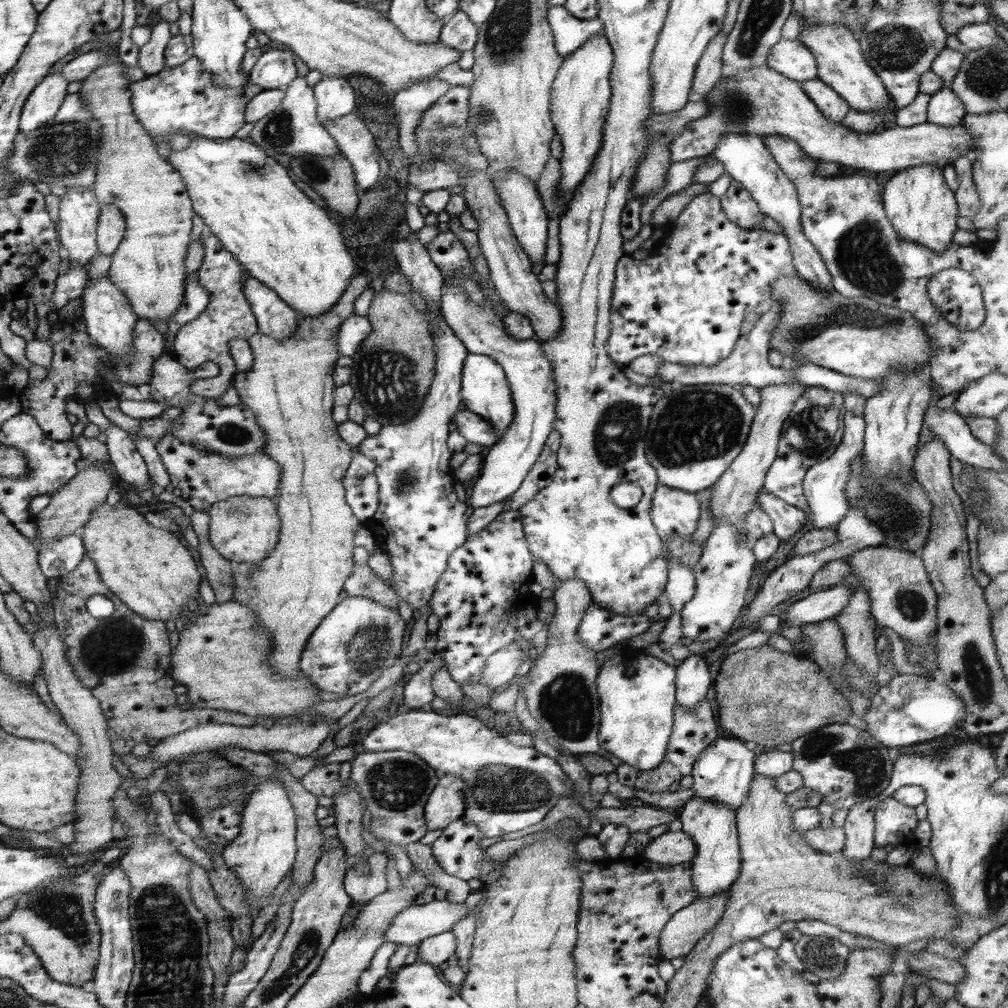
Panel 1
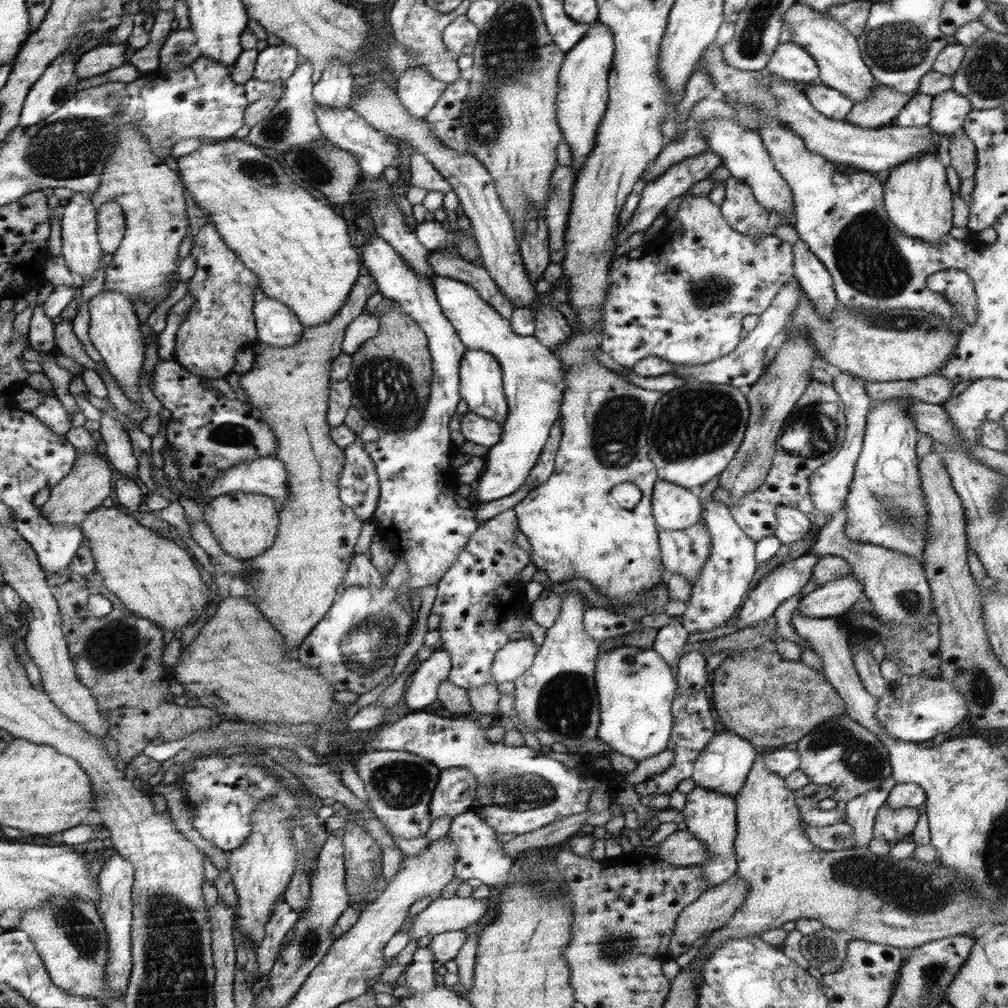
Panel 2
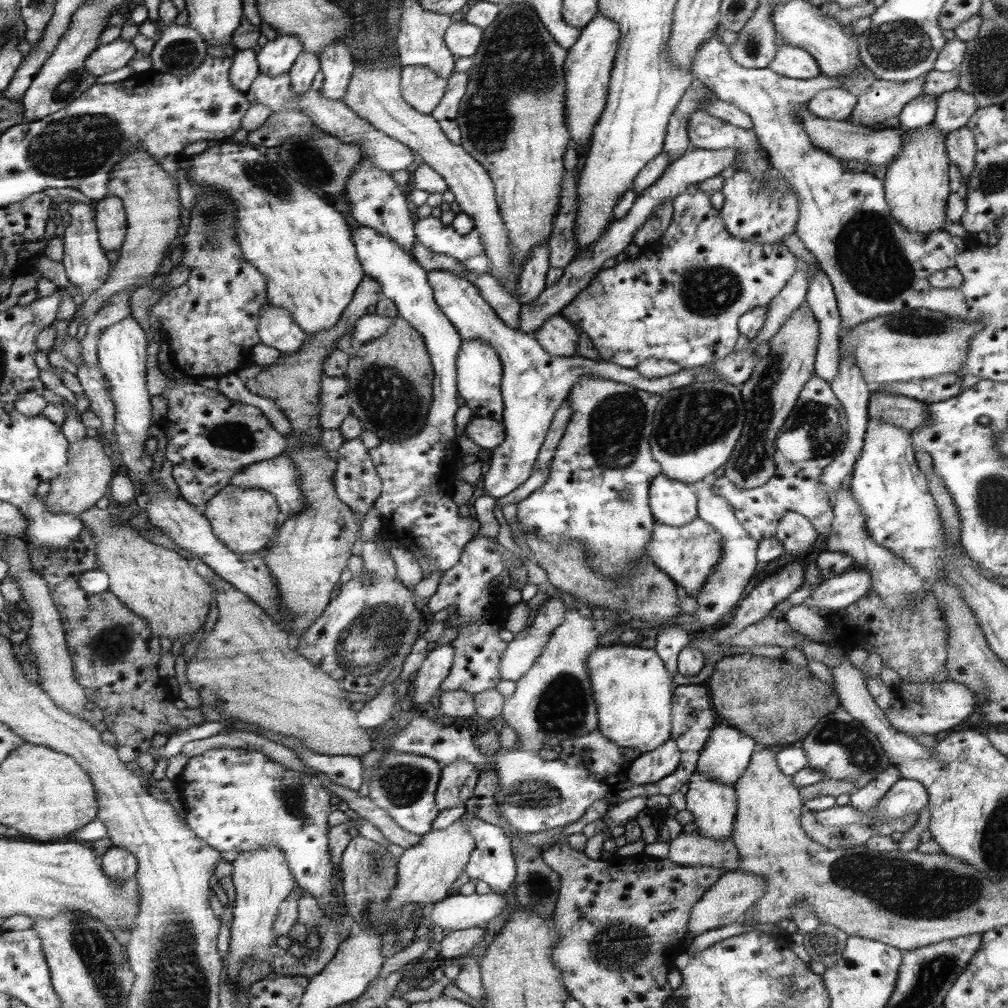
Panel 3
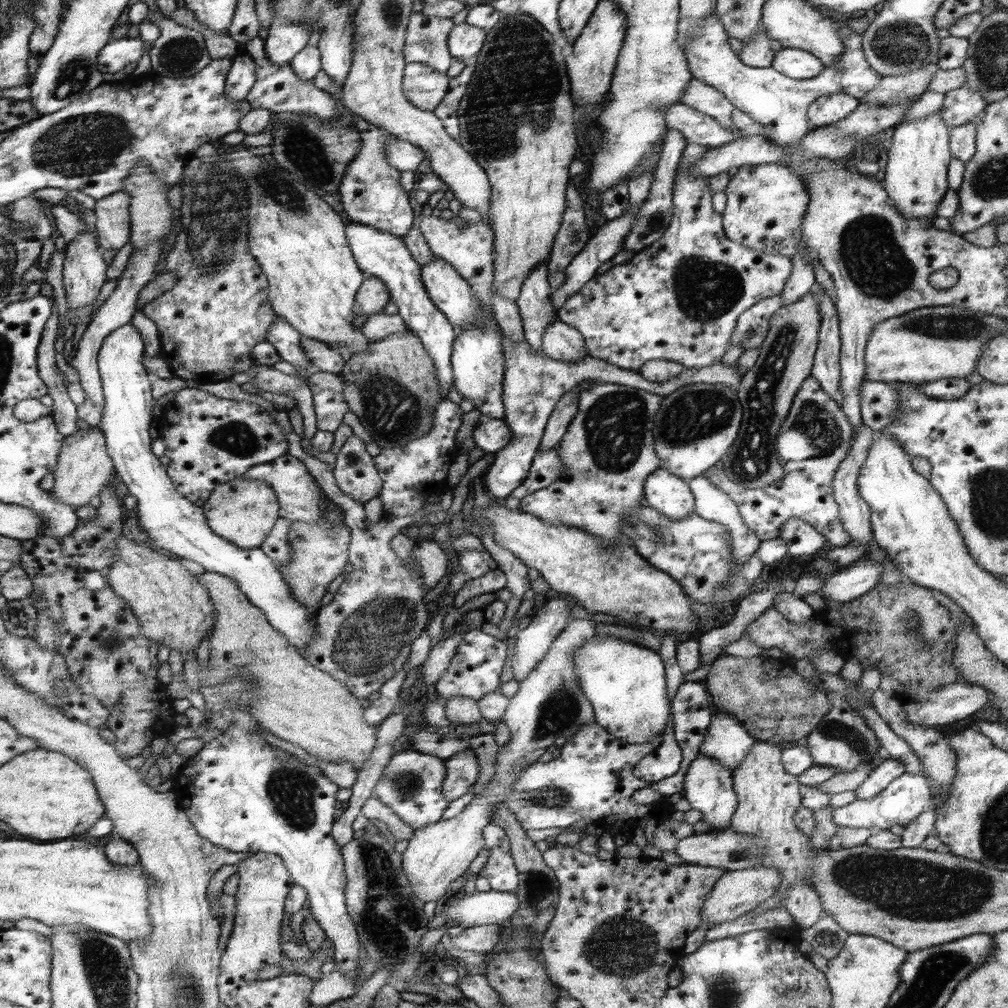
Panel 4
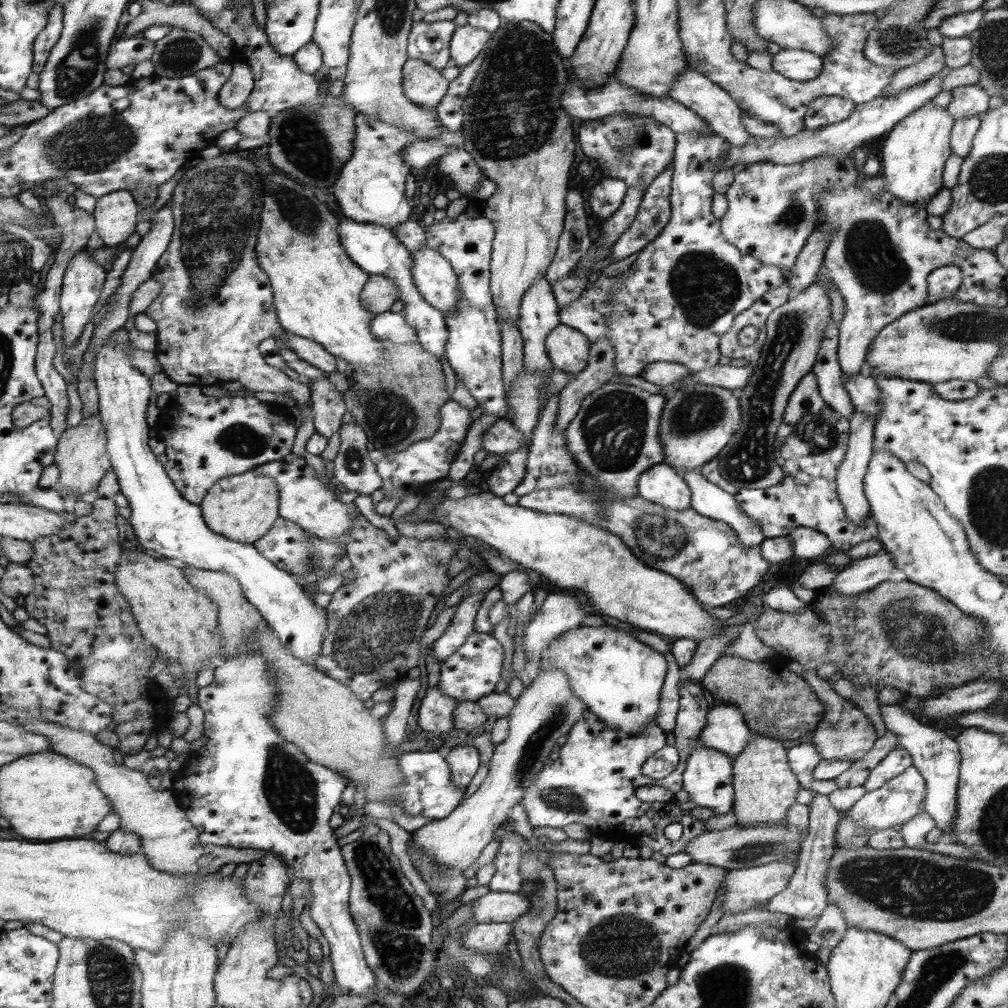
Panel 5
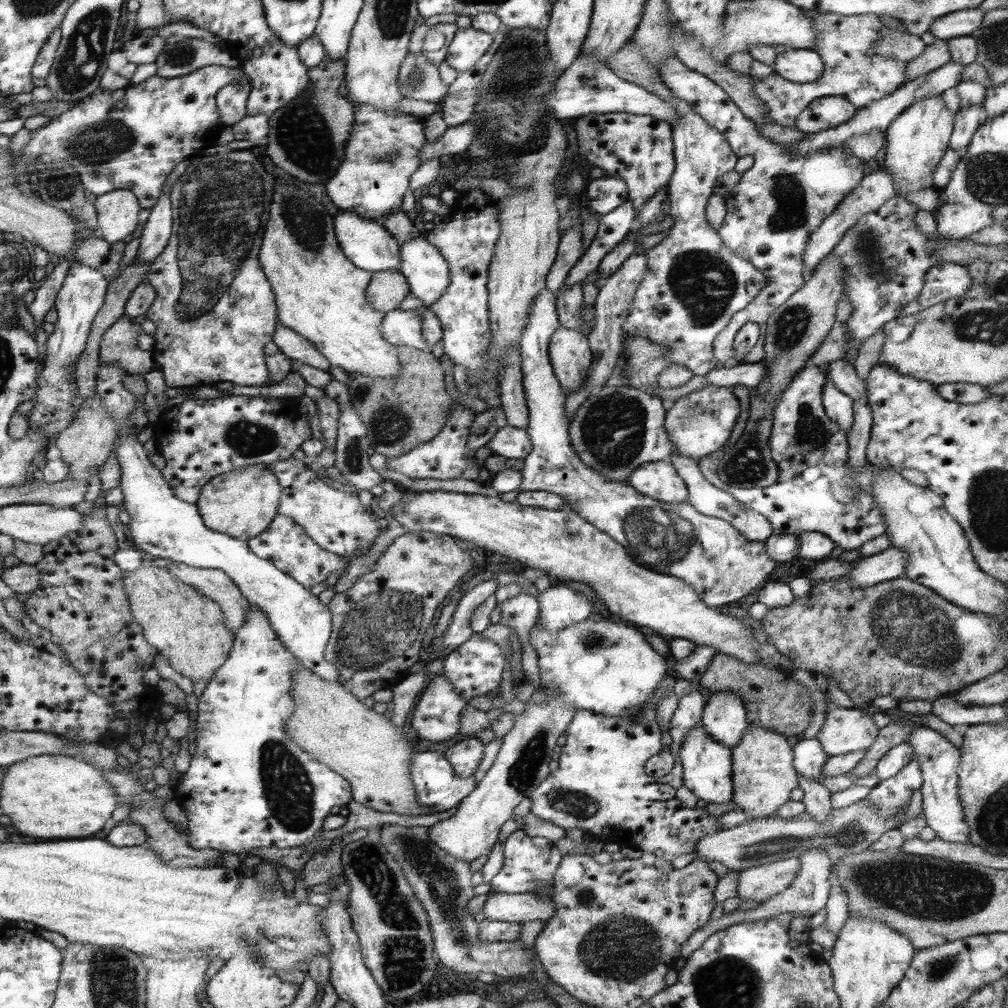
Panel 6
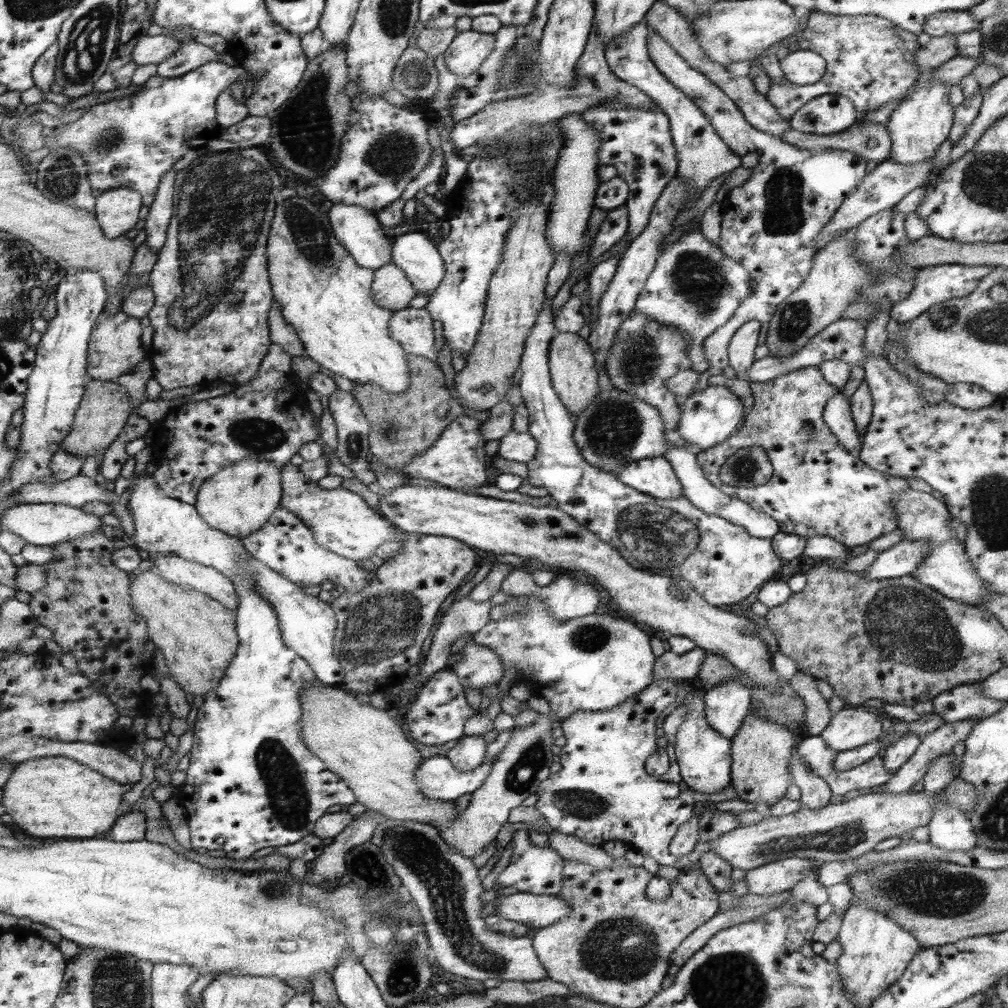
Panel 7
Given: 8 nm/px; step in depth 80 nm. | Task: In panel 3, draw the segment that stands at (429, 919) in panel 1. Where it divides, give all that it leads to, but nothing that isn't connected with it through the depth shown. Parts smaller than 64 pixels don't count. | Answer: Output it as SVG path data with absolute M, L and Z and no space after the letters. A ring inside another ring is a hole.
M494 891L471 895L457 892L432 905L434 905L434 909L430 913L432 922L440 928L453 931L488 924L496 916L500 916L508 910L508 900L502 893Z

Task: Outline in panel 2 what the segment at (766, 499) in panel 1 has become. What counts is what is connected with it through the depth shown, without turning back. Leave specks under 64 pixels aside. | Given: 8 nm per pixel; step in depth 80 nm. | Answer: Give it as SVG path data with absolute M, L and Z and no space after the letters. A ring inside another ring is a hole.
M786 505L777 508L777 525L774 536L781 544L794 544L798 540L808 538L812 530L811 520L798 509L792 509Z

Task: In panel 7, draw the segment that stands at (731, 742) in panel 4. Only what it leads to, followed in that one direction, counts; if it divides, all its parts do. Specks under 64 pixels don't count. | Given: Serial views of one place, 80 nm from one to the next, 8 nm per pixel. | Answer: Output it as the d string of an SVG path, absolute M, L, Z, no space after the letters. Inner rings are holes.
M726 679L702 693L704 716L708 726L720 733L720 736L732 740L736 731L744 724L744 718L751 713L752 691L738 679Z

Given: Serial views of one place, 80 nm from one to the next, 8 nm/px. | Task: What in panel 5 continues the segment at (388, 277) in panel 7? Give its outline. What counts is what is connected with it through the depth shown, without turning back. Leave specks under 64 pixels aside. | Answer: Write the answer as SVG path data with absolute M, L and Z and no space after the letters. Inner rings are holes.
M373 275L364 286L362 303L368 310L380 314L390 311L400 296L401 292L392 280L388 280L386 276Z

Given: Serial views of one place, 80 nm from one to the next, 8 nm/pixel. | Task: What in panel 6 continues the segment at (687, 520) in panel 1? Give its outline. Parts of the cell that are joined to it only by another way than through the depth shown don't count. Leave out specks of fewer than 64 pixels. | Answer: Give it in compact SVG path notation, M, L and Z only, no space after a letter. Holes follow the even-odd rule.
M668 460L645 462L628 476L627 483L644 496L676 504L686 502L688 489Z

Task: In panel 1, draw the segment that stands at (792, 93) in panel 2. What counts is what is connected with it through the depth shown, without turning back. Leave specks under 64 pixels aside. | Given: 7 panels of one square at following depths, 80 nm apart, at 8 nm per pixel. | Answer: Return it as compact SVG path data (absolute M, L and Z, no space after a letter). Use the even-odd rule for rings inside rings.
M767 65L756 68L727 69L723 78L719 80L704 100L709 102L709 113L702 118L689 122L685 128L673 137L669 142L671 162L684 162L691 158L705 157L713 154L717 142L726 134L753 134L761 137L766 135L787 136L796 141L802 150L813 159L824 162L836 162L842 166L852 166L860 170L871 170L872 172L899 171L908 167L917 167L923 164L937 165L940 160L948 161L948 164L960 155L973 150L975 136L967 131L963 124L958 126L938 126L926 121L911 127L901 127L896 124L882 126L876 132L860 134L845 127L842 123L832 122L826 118L812 99L803 91L799 82L786 78L783 74L776 72Z

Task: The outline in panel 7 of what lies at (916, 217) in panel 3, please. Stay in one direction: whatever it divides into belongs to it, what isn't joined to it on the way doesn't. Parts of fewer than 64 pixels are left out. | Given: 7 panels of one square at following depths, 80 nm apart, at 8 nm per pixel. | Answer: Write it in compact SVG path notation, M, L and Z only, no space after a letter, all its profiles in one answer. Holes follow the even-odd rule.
M926 79L912 94L904 97L893 110L885 124L891 136L890 160L905 165L927 161L936 154L936 149L949 138L953 125L954 105L948 98L950 85L940 79Z

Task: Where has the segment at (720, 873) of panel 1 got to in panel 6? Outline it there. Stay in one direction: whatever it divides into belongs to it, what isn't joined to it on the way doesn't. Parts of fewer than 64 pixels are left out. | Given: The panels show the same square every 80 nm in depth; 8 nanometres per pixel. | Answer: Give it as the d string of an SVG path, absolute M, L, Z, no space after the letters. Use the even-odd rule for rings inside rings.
M700 726L693 728L677 754L683 766L683 785L689 788L700 801L707 803L723 803L733 800L733 778L731 771L731 750L720 744L707 730Z

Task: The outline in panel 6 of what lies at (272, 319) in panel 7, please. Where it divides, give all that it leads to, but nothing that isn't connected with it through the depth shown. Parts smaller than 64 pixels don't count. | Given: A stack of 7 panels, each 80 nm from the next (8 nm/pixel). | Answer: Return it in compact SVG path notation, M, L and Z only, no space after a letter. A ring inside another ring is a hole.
M279 320L276 325L276 332L272 336L273 341L278 349L282 351L288 358L293 360L302 361L311 367L321 368L322 370L329 371L331 369L330 363L324 355L314 347L314 344L309 343L300 334L286 328Z

